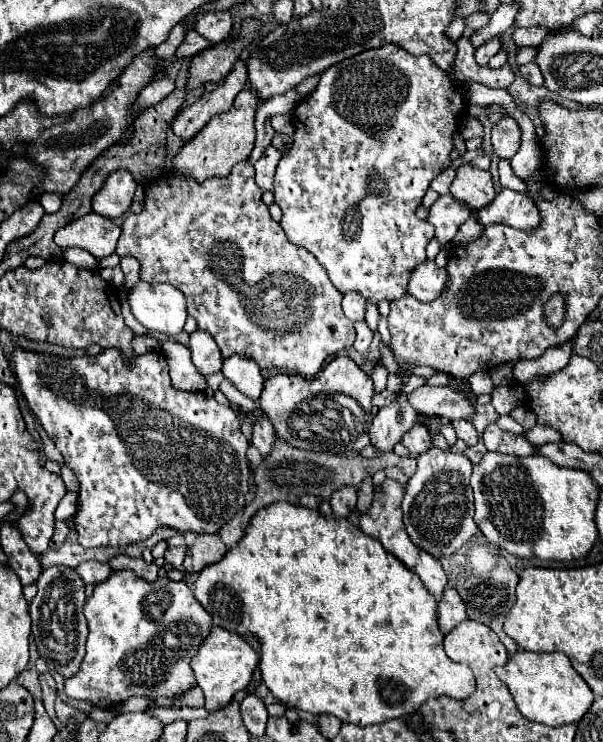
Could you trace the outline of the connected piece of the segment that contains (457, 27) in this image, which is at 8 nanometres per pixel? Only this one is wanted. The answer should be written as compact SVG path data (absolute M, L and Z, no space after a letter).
M455 18L447 30L447 35L456 43L465 30L464 18Z

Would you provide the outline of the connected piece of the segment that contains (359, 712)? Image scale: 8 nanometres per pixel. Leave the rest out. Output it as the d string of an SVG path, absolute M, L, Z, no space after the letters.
M287 502L271 504L253 516L251 524L247 526L245 538L235 548L227 550L221 562L211 564L197 574L197 580L193 584L193 594L199 600L199 604L203 604L207 612L211 612L215 626L221 626L241 636L245 632L257 636L257 640L261 642L261 666L259 666L261 678L265 686L271 690L271 694L279 702L287 704L289 708L313 716L329 714L341 722L349 722L357 726L371 726L371 724L383 724L387 720L409 716L417 712L427 698L449 696L453 700L467 700L469 696L475 694L473 672L465 664L453 662L443 650L445 634L439 630L437 624L437 600L427 592L427 588L423 588L423 582L401 560L395 560L395 556L391 556L377 540L373 540L371 536L367 536L347 520L325 518L317 510L309 510Z

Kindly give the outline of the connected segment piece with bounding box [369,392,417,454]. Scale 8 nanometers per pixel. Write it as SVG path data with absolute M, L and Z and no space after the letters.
M399 392L399 400L389 404L387 408L381 408L373 424L369 428L371 444L379 454L391 452L397 442L401 442L403 434L417 422L417 412L407 404L407 396Z

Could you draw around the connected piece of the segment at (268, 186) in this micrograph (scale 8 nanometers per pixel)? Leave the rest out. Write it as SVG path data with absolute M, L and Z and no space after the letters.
M267 146L263 156L255 162L255 172L257 172L255 178L261 190L273 190L273 176L279 160L281 160L281 152L273 146Z

